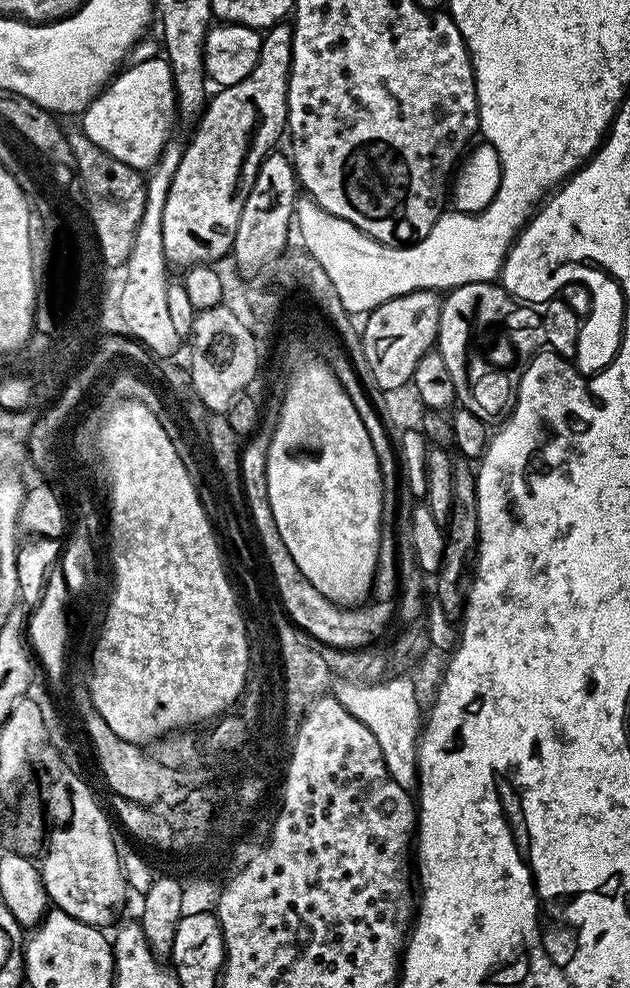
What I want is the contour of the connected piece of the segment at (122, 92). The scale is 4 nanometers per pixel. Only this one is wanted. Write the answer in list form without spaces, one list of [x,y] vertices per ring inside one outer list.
[[[160,54],[130,64],[117,71],[111,83],[88,103],[79,117],[79,127],[98,150],[106,150],[106,154],[118,158],[118,162],[126,162],[126,166],[148,170],[170,140],[168,112],[164,108],[172,108],[174,104],[171,67]]]

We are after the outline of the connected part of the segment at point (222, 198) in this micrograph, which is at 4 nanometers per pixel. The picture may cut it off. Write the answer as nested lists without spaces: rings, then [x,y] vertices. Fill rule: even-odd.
[[[281,22],[271,26],[265,31],[262,38],[262,50],[260,51],[260,58],[258,65],[242,79],[242,81],[235,83],[234,86],[220,88],[217,95],[214,95],[207,101],[203,112],[199,115],[199,124],[188,144],[182,151],[181,160],[172,178],[171,186],[166,196],[164,204],[164,212],[162,213],[162,234],[161,242],[163,244],[163,254],[167,263],[173,264],[176,262],[182,265],[182,268],[189,268],[195,264],[216,262],[212,260],[220,259],[231,251],[234,234],[237,232],[238,222],[241,220],[242,207],[245,205],[245,200],[249,196],[252,189],[254,178],[257,176],[257,171],[260,169],[261,163],[276,147],[277,140],[285,133],[288,118],[288,74],[290,62],[292,61],[292,28],[289,23]]]

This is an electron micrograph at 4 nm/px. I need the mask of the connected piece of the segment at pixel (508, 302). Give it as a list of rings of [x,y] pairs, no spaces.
[[[474,282],[451,289],[440,301],[440,321],[435,347],[450,370],[459,407],[470,410],[479,420],[492,422],[495,416],[503,417],[516,399],[517,381],[502,365],[516,360],[512,344],[500,344],[491,332],[509,328],[512,332],[528,332],[541,323],[541,313],[532,306],[521,306],[496,282]]]

